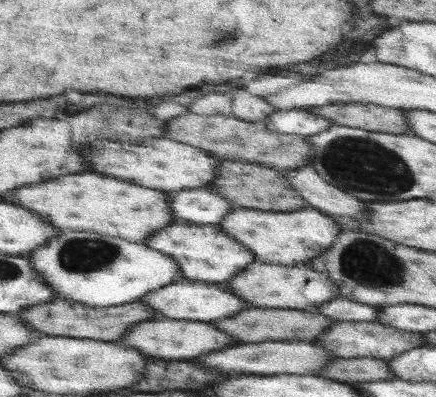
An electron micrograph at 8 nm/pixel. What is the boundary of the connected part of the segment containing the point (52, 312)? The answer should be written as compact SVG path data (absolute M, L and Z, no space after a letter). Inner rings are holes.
M54 299L50 303L37 304L26 308L18 314L30 324L32 328L42 329L44 335L66 337L88 337L90 339L102 339L102 341L116 341L124 337L134 325L142 321L152 321L160 312L148 303L136 301L126 305L114 305L110 307L93 306L90 304L76 303L67 299ZM26 313L26 315L24 315Z

